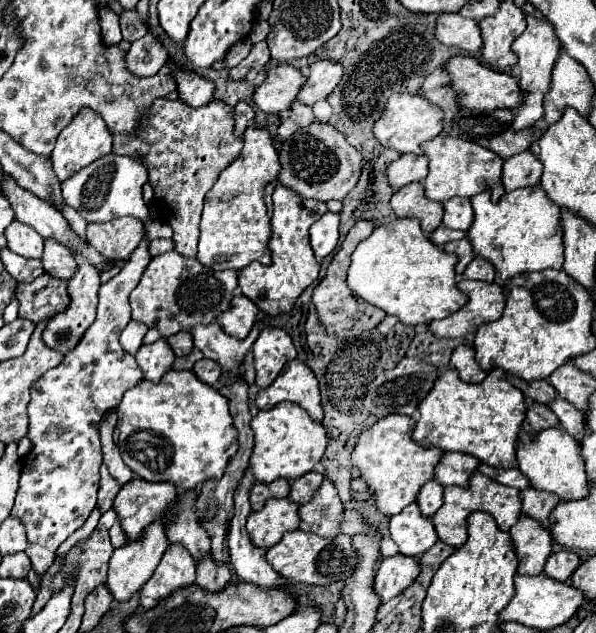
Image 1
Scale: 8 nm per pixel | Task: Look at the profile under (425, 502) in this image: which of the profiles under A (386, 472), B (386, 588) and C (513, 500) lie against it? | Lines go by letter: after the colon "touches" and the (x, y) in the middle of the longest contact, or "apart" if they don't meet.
A: touches (422, 487)
B: apart
C: touches (441, 503)

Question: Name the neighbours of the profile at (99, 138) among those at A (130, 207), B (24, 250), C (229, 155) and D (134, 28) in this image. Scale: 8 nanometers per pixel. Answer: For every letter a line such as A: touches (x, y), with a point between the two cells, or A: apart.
A: touches (86, 166)
B: apart
C: touches (112, 143)
D: apart

